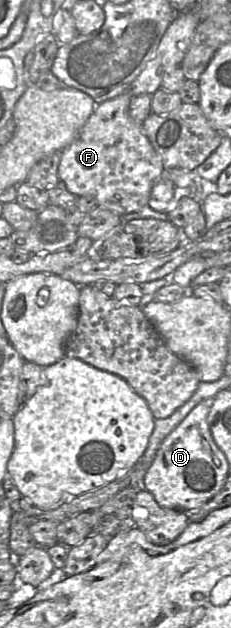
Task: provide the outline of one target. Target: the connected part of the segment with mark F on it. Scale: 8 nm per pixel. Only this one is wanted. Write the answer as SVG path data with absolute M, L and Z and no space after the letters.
M126 91L112 99L97 104L76 138L62 150L58 176L67 190L76 196L91 195L97 201L97 207L110 210L118 215L135 212L148 205L151 190L163 174L161 158L144 134L141 124L129 115L132 95Z

